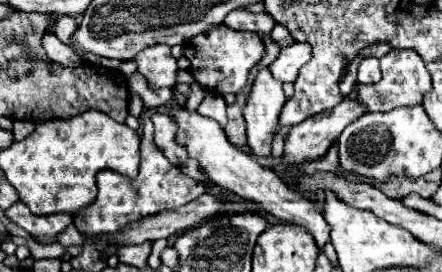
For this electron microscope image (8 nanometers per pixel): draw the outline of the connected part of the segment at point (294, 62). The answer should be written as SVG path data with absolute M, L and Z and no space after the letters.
M293 43L281 49L279 57L269 65L273 77L281 83L295 83L299 69L311 59L311 47L307 43Z

